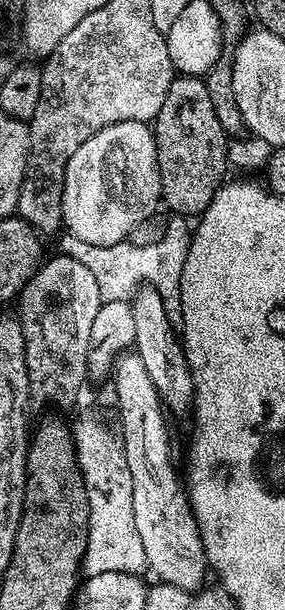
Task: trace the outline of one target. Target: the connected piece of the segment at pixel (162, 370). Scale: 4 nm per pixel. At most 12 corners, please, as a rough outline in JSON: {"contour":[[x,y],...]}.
{"contour":[[162,296],[130,303],[133,350],[171,416],[191,414],[194,382]]}

